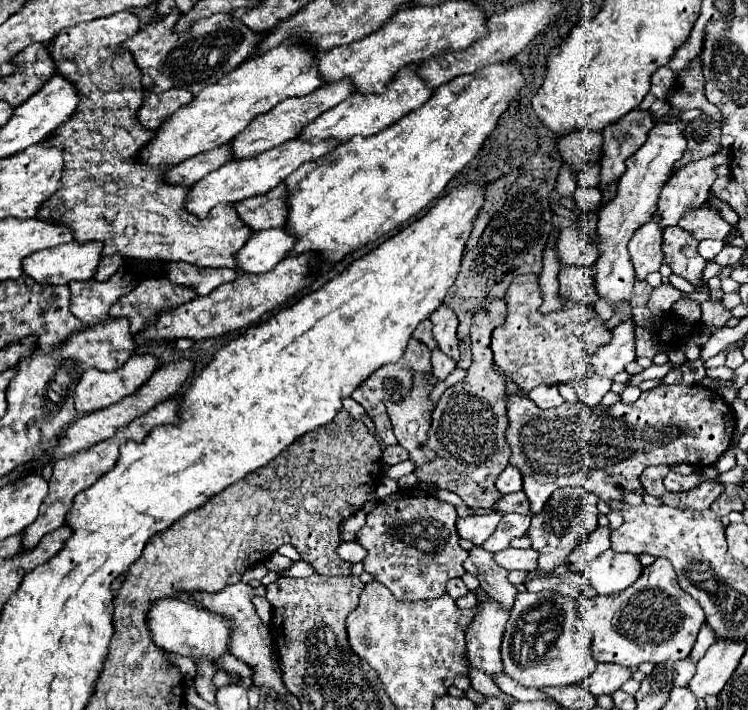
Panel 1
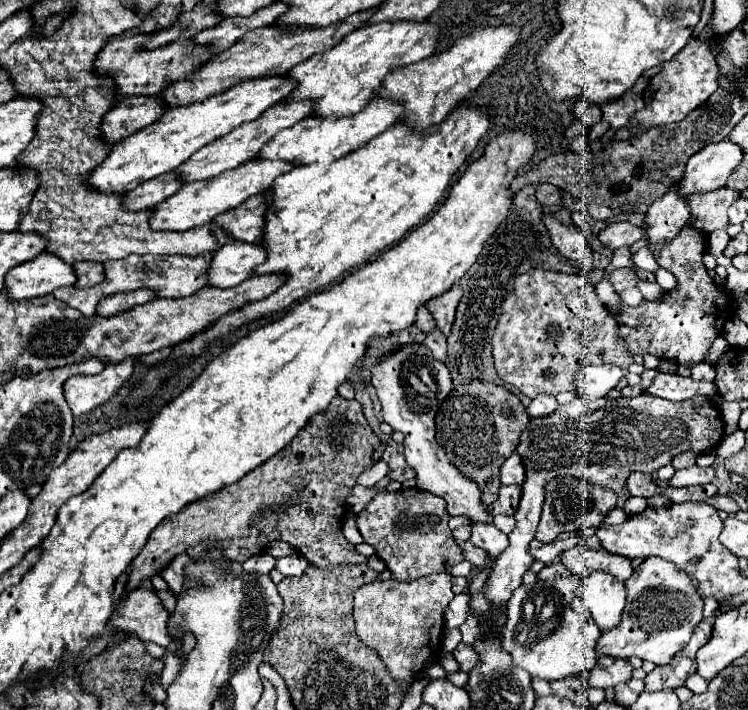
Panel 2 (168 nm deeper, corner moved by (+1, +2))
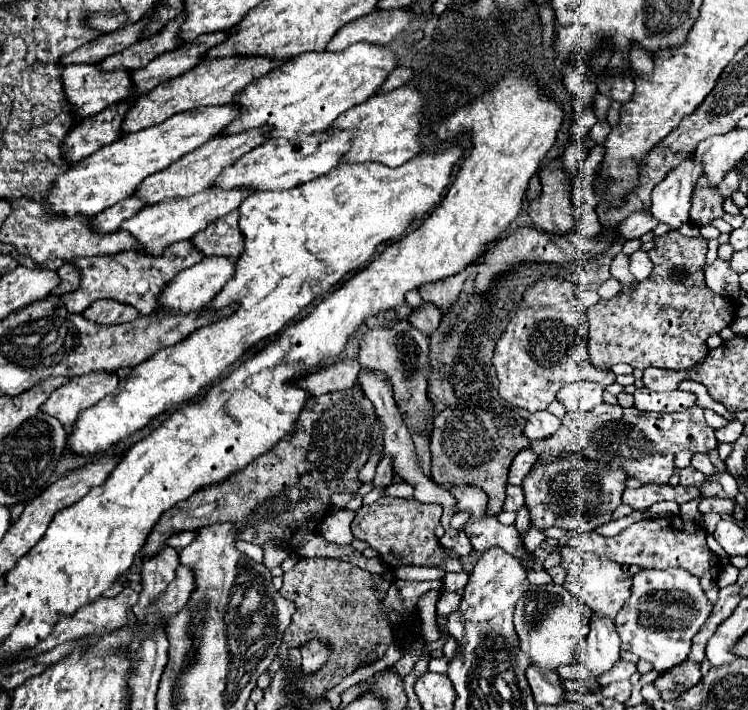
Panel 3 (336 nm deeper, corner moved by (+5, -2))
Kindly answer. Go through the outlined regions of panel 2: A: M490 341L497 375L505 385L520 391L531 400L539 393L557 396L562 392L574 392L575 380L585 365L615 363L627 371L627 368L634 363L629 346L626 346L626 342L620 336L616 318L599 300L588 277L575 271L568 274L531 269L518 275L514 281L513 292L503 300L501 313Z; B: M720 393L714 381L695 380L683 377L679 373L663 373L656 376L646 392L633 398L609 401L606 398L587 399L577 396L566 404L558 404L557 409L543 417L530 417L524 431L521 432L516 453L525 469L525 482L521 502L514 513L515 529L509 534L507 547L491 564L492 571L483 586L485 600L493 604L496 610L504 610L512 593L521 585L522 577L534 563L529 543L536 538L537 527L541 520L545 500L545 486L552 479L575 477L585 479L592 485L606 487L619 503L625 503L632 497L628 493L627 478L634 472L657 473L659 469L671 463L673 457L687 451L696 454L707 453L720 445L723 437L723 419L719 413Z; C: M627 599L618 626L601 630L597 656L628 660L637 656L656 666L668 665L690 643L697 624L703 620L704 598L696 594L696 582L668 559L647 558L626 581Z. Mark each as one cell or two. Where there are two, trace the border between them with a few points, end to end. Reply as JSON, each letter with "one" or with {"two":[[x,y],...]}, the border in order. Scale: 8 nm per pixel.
{"A":"one","B":{"two":[[646,392],[669,400],[682,400],[703,395],[717,401]]},"C":"one"}

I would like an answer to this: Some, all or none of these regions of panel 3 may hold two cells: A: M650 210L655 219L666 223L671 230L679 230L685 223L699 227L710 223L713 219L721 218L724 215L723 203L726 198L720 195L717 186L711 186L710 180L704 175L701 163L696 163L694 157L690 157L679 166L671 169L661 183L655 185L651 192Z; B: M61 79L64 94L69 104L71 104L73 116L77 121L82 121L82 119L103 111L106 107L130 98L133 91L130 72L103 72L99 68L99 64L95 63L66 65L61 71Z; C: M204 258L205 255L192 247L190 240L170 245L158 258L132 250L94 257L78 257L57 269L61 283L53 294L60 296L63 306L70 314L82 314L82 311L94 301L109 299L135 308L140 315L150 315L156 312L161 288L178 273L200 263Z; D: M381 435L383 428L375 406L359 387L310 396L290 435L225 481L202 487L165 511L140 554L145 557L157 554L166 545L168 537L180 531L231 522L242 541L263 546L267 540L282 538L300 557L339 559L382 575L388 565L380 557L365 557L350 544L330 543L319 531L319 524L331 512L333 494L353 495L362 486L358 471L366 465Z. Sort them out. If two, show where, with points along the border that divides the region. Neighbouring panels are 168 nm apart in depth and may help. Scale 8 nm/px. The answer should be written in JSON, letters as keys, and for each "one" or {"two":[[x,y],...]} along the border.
{"A":{"two":[[703,173],[694,183],[690,195],[690,221]]},"B":"one","C":{"two":[[70,261],[78,274],[79,281],[73,289],[59,295]]},"D":"one"}

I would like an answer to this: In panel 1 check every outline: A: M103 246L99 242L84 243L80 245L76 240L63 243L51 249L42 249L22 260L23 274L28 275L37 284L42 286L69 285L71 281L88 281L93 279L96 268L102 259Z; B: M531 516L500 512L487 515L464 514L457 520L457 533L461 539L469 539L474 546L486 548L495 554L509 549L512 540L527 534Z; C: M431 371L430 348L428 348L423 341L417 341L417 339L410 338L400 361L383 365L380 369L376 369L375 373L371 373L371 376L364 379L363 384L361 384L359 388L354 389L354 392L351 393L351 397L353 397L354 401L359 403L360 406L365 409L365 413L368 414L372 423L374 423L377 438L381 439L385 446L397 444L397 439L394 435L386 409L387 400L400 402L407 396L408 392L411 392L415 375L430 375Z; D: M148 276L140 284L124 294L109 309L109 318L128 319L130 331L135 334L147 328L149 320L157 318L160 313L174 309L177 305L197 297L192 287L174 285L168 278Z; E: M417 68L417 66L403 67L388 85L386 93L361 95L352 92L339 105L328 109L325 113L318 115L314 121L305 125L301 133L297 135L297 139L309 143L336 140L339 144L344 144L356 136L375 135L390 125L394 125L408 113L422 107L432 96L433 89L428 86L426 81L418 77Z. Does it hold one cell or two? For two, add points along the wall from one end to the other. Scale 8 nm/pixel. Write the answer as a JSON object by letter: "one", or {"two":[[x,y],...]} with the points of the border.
{"A":"one","B":{"two":[[502,514],[495,530],[482,546]]},"C":"one","D":"one","E":"one"}

